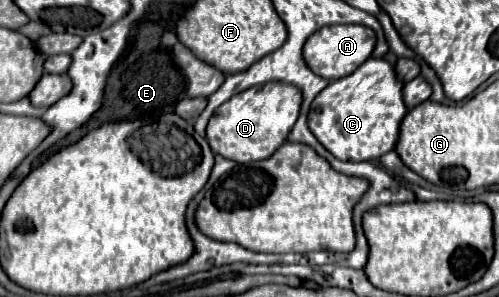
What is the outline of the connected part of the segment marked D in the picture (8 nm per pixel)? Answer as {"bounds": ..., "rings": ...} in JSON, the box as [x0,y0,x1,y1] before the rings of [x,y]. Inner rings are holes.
{"bounds":[206,81,302,163],"rings":[[[278,81],[246,89],[216,109],[206,125],[208,145],[216,155],[236,163],[262,161],[286,141],[290,129],[298,119],[300,103],[302,93],[296,87]]]}

